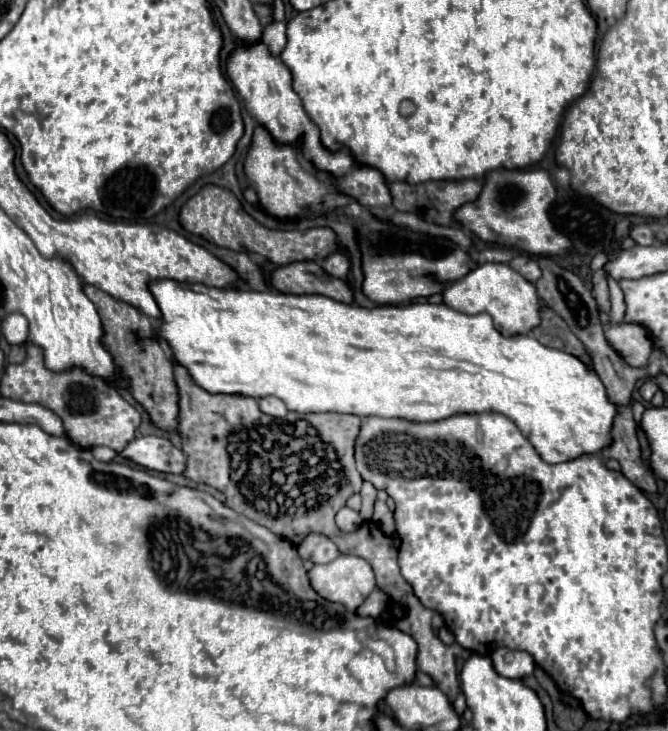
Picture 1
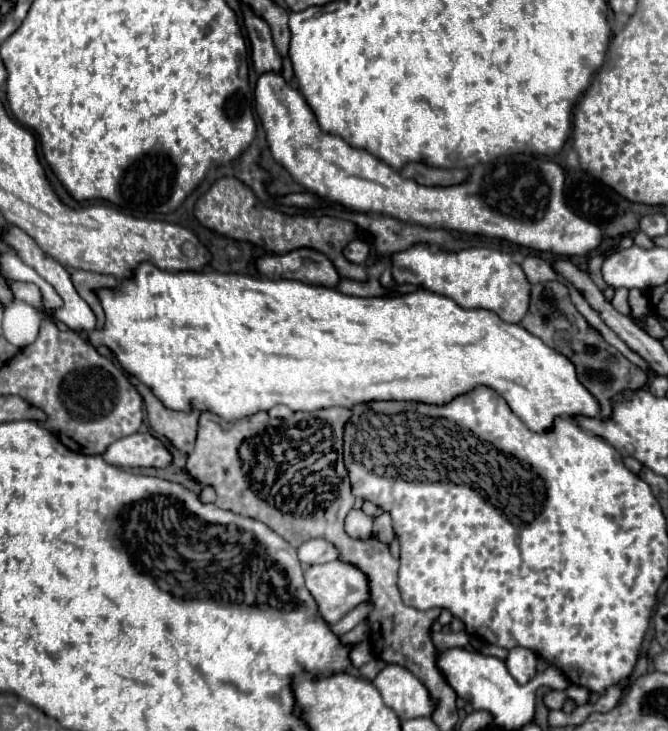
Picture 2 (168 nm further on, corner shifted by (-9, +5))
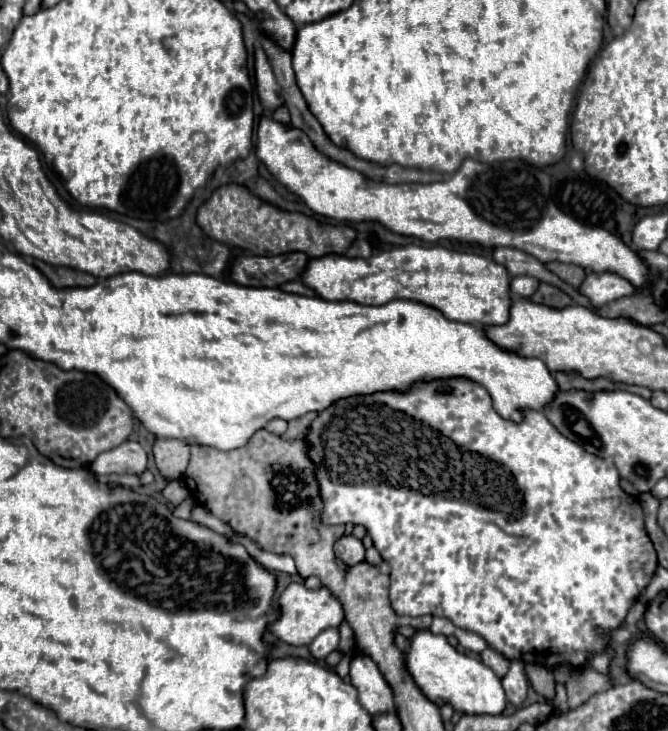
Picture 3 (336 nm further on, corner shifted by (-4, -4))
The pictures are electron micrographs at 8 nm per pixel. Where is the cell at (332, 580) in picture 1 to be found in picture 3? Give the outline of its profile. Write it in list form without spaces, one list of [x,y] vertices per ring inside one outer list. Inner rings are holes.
[[[294,582],[282,592],[278,604],[282,606],[282,618],[272,626],[272,632],[282,642],[288,642],[294,646],[310,644],[320,632],[332,626],[340,626],[344,620],[342,602],[326,586],[320,586],[318,590],[310,590],[302,582]]]

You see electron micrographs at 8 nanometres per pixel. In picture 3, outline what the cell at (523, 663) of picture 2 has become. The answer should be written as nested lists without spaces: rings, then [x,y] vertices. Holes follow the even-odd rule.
[[[518,660],[510,662],[510,670],[502,678],[502,686],[506,690],[508,702],[512,702],[514,706],[520,706],[524,702],[526,692],[528,692],[528,678],[526,678],[522,662],[518,662]]]

